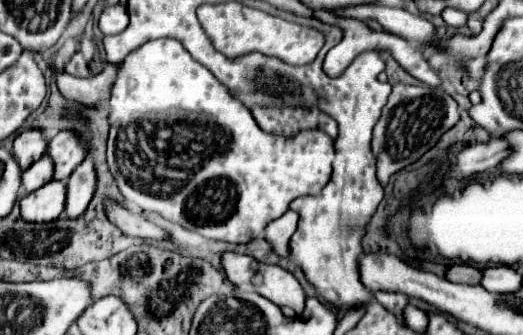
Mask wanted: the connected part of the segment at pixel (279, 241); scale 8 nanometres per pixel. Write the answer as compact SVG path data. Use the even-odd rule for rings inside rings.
M290 209L280 219L272 221L266 227L266 241L272 243L272 247L276 249L278 255L284 255L284 257L290 255L288 253L288 239L294 235L296 225L298 225L298 213Z

